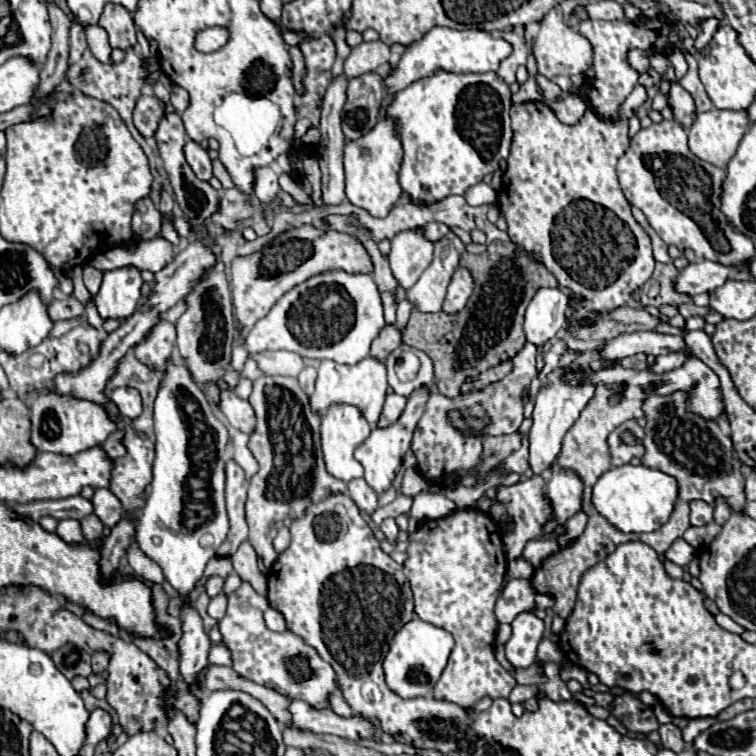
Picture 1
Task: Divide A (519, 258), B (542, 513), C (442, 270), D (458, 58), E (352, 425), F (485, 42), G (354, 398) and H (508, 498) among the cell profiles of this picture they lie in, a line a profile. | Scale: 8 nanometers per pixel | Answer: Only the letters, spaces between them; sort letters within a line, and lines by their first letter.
A
B H
C
D F
E
G

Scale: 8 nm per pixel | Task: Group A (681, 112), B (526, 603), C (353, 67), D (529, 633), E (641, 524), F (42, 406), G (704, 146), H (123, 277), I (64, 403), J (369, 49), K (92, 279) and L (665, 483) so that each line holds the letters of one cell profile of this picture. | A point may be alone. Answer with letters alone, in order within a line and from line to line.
A
B
C J
D
E L
F I
G
H
K

